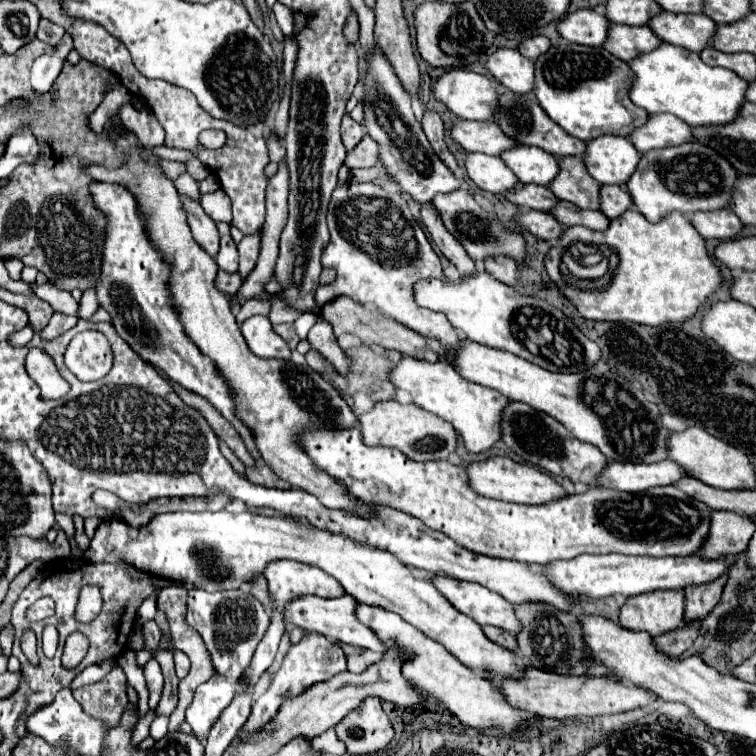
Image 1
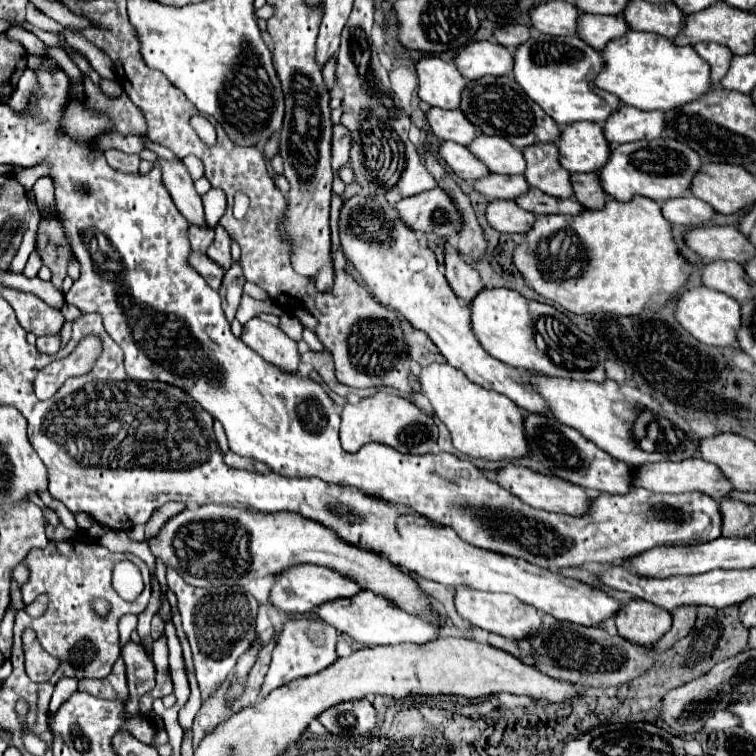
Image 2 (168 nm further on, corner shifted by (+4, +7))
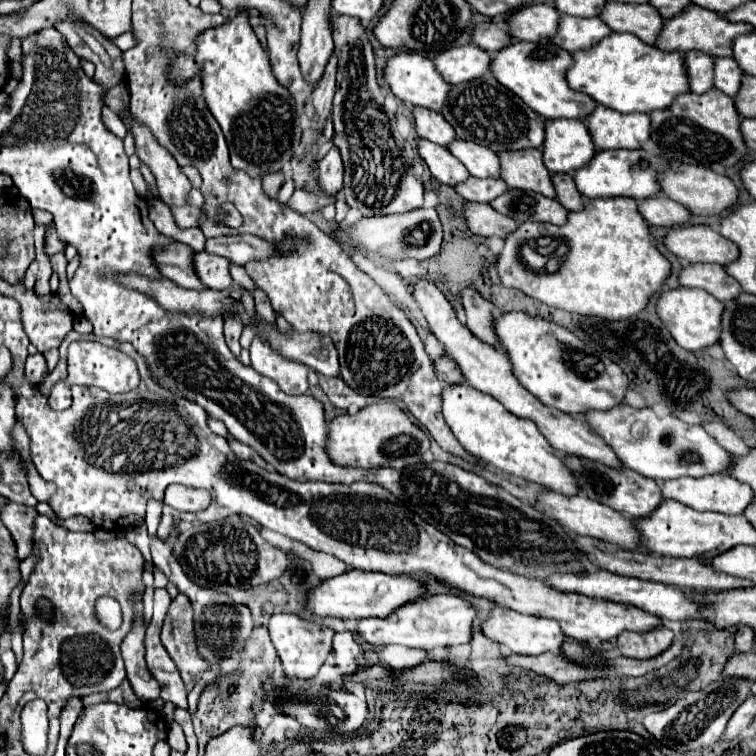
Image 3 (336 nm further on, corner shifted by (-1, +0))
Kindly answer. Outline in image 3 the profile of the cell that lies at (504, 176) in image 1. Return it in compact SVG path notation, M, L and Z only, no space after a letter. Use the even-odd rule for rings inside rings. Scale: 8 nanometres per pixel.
M419 140L419 154L427 162L433 178L443 184L455 186L471 176L469 170L455 156L451 156L447 148L441 148L429 140Z

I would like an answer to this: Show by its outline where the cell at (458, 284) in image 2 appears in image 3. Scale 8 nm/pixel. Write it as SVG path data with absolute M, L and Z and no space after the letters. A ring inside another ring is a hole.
M463 288L459 298L465 308L469 330L475 336L479 336L481 340L485 340L487 344L501 348L501 344L497 344L497 336L493 336L493 310L495 310L495 306L489 300L485 300L475 288Z

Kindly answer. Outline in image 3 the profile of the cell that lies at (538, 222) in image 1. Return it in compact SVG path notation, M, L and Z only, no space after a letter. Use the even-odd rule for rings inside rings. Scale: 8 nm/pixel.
M467 204L465 218L467 218L469 230L479 236L505 238L519 228L517 220L511 220L509 216L497 212L489 204Z

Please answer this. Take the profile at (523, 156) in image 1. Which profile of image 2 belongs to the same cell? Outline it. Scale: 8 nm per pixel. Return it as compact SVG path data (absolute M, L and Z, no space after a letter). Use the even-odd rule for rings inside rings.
M480 135L480 137L476 137L476 141L468 143L468 151L474 157L478 157L478 161L482 161L490 173L522 175L526 169L522 151L514 149L502 137Z

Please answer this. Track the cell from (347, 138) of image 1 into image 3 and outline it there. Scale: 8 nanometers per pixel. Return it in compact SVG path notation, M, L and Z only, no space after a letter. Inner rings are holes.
M335 146L319 162L319 180L325 194L337 194L343 188L343 160Z

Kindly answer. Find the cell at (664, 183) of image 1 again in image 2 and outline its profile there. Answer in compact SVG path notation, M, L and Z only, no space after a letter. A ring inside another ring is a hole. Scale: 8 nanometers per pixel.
M652 139L652 141L634 141L616 145L612 157L604 169L600 169L598 183L606 195L618 201L630 201L634 195L648 197L656 203L662 203L672 197L680 197L690 191L690 179L700 169L702 159L688 145L674 139Z

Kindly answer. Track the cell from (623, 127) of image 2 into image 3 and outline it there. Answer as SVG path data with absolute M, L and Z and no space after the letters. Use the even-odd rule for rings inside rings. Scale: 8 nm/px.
M599 106L589 116L587 128L599 150L641 148L651 136L651 118L625 116L617 110Z

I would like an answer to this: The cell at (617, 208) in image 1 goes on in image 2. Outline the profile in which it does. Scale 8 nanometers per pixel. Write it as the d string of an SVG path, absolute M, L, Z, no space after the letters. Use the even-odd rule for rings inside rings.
M572 173L570 175L574 199L584 209L600 209L606 201L606 193L598 185L598 177L594 173Z

